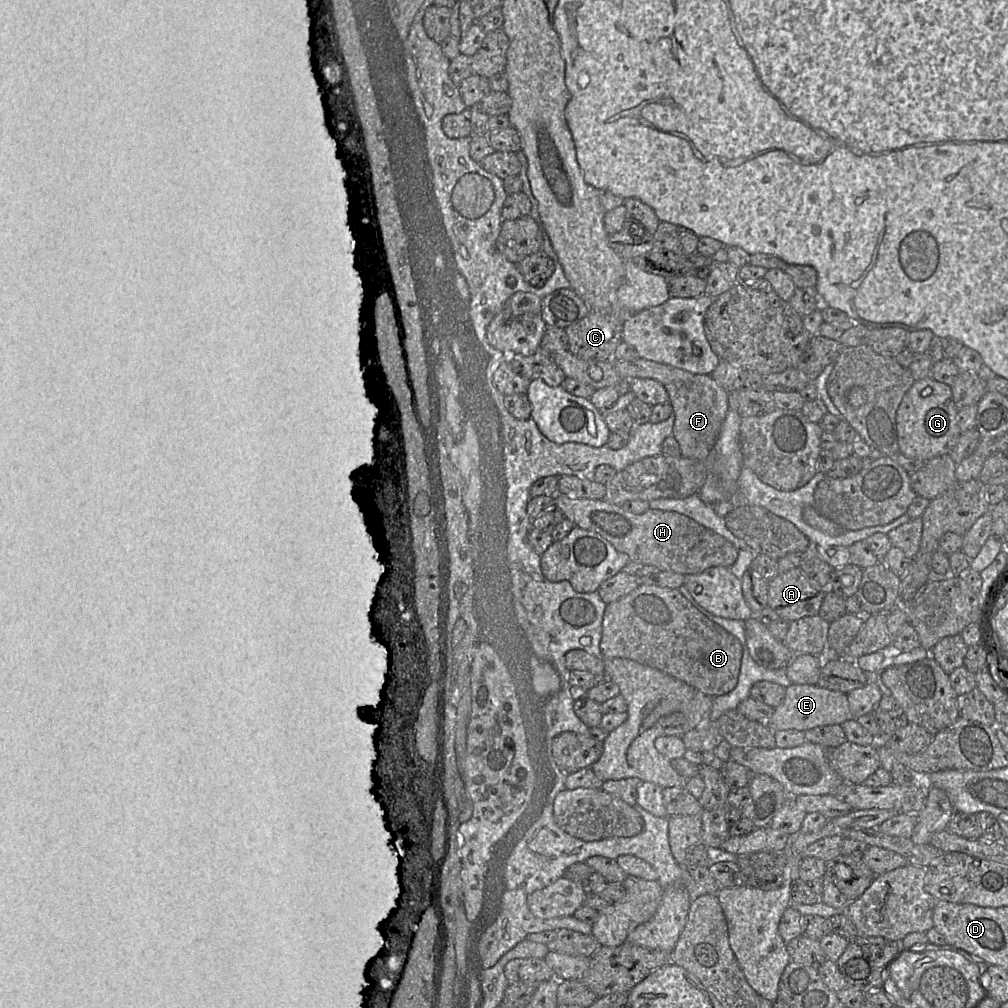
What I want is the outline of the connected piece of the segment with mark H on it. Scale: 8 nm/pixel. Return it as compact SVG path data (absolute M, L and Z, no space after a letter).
M562 493L554 496L555 506L564 518L574 526L596 532L607 540L619 552L629 556L630 561L654 566L659 571L670 571L681 575L694 575L712 567L731 568L738 557L738 550L728 540L693 519L673 511L648 509L642 514L633 514L620 505L609 503L605 499L579 499Z

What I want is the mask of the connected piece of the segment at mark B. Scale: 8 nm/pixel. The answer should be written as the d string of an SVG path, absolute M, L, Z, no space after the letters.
M645 584L606 605L600 651L602 658L636 661L711 697L736 686L743 656L740 641L697 610L678 589Z

